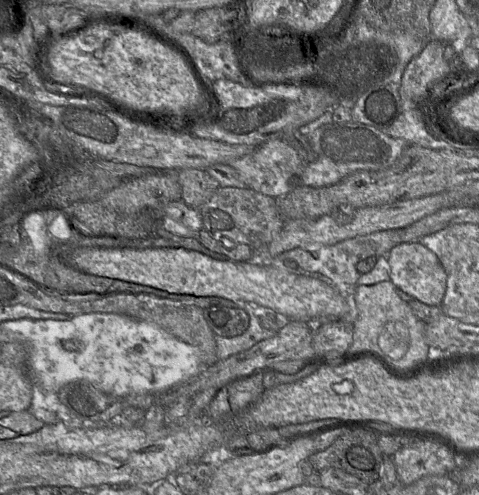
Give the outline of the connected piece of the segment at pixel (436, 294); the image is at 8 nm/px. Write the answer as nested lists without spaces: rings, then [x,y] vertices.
[[[419,241],[404,242],[393,247],[387,254],[389,280],[416,300],[431,306],[440,306],[447,287],[447,275],[434,252]]]

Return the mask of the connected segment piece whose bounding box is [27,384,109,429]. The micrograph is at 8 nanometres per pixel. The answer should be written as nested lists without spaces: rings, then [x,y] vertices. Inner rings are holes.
[[[35,384],[31,406],[27,411],[45,425],[63,424],[80,429],[99,429],[109,426],[109,422],[83,421],[72,414],[60,401],[58,393],[49,392]]]

